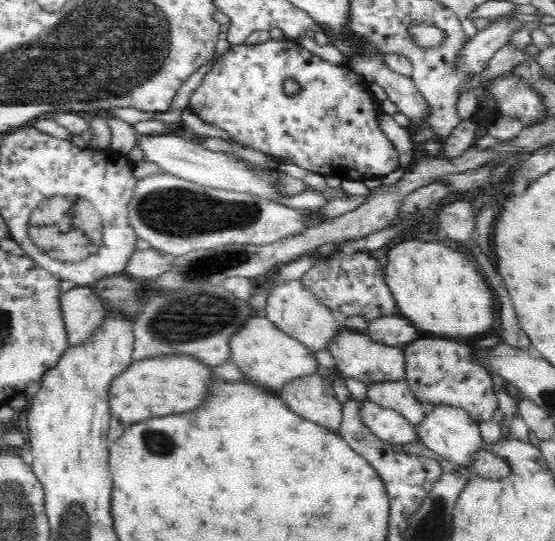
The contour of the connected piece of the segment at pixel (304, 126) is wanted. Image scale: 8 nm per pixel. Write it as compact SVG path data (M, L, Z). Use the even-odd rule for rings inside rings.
M270 38L260 44L231 45L190 96L188 108L202 121L224 129L238 143L325 177L334 176L350 181L382 178L396 171L402 162L396 146L378 128L380 124L376 117L381 102L374 98L364 77L353 73L347 65L320 61L294 38ZM286 79L298 80L300 91L296 95L283 91Z

